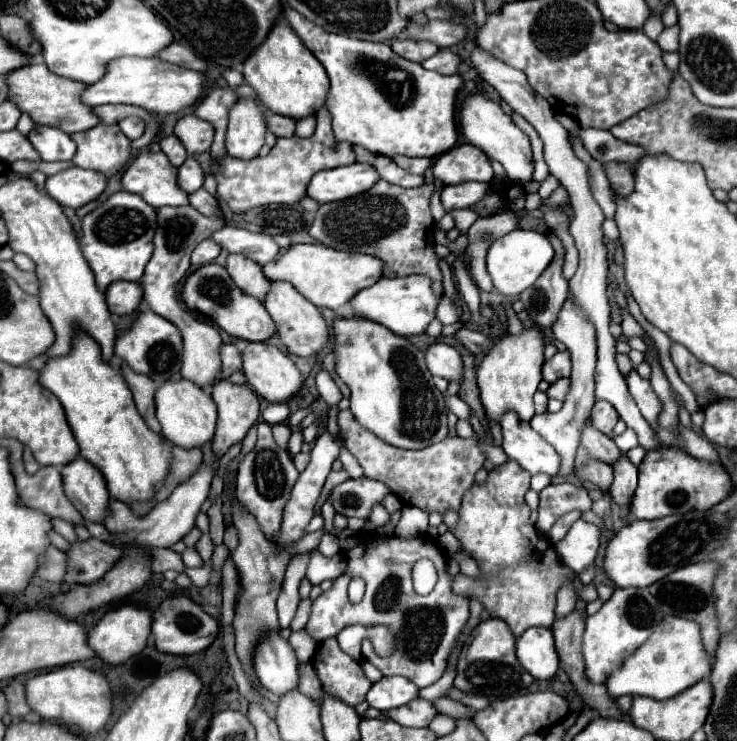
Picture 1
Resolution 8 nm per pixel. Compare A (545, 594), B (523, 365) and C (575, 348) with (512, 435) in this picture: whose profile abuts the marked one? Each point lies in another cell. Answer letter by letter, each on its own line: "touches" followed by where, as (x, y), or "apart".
A: touches (520, 465)
B: touches (516, 413)
C: touches (548, 443)

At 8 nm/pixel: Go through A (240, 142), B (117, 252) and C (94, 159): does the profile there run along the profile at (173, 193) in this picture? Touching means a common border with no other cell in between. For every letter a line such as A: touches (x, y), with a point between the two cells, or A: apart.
A: apart
B: touches (142, 198)
C: touches (127, 163)

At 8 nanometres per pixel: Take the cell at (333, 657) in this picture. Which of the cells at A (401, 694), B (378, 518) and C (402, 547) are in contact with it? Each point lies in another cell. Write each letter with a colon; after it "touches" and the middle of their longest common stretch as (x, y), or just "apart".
A: touches (368, 691)
B: apart
C: touches (326, 638)

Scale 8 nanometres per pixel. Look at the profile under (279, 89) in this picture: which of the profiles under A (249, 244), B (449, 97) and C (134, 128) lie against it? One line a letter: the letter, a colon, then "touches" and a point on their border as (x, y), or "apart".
A: apart
B: touches (312, 55)
C: apart

